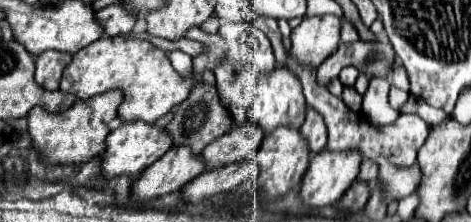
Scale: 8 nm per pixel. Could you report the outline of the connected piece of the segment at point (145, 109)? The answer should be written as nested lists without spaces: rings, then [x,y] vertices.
[[[124,35],[112,39],[100,37],[98,41],[80,49],[66,65],[60,81],[60,91],[72,93],[76,95],[76,99],[86,101],[98,93],[106,93],[112,89],[124,93],[124,101],[118,107],[118,117],[122,119],[122,123],[144,121],[148,125],[154,125],[174,105],[182,103],[188,97],[192,89],[192,77],[180,77],[170,65],[168,55],[148,41]]]

